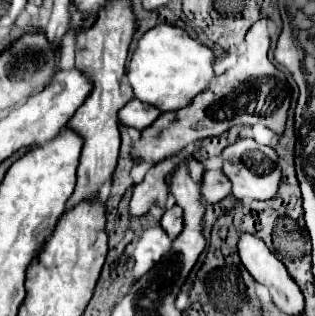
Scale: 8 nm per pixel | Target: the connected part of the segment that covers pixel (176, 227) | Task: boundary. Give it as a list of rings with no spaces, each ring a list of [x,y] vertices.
[[[174,205],[172,209],[168,209],[164,215],[162,215],[162,227],[164,231],[168,233],[170,239],[176,239],[176,235],[182,231],[182,209],[178,205]]]

